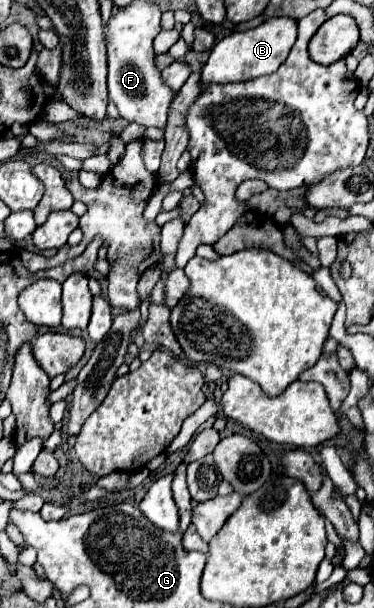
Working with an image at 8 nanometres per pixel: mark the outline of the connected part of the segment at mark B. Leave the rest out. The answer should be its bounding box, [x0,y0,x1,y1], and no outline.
[199,17,297,89]

